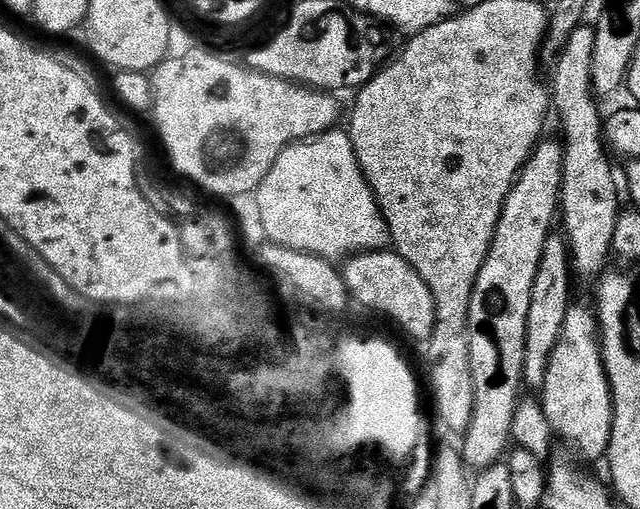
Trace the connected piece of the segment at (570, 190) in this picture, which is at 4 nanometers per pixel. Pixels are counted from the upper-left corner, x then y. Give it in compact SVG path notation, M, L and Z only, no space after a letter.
M586 26L574 29L555 59L551 83L551 108L561 119L561 132L565 135L565 169L561 179L559 212L563 220L565 216L563 232L567 237L571 264L578 277L596 277L606 267L605 259L613 252L613 235L619 215L617 180L613 177L610 153L603 139L603 112L597 109L599 100L593 90L594 54L594 29Z

